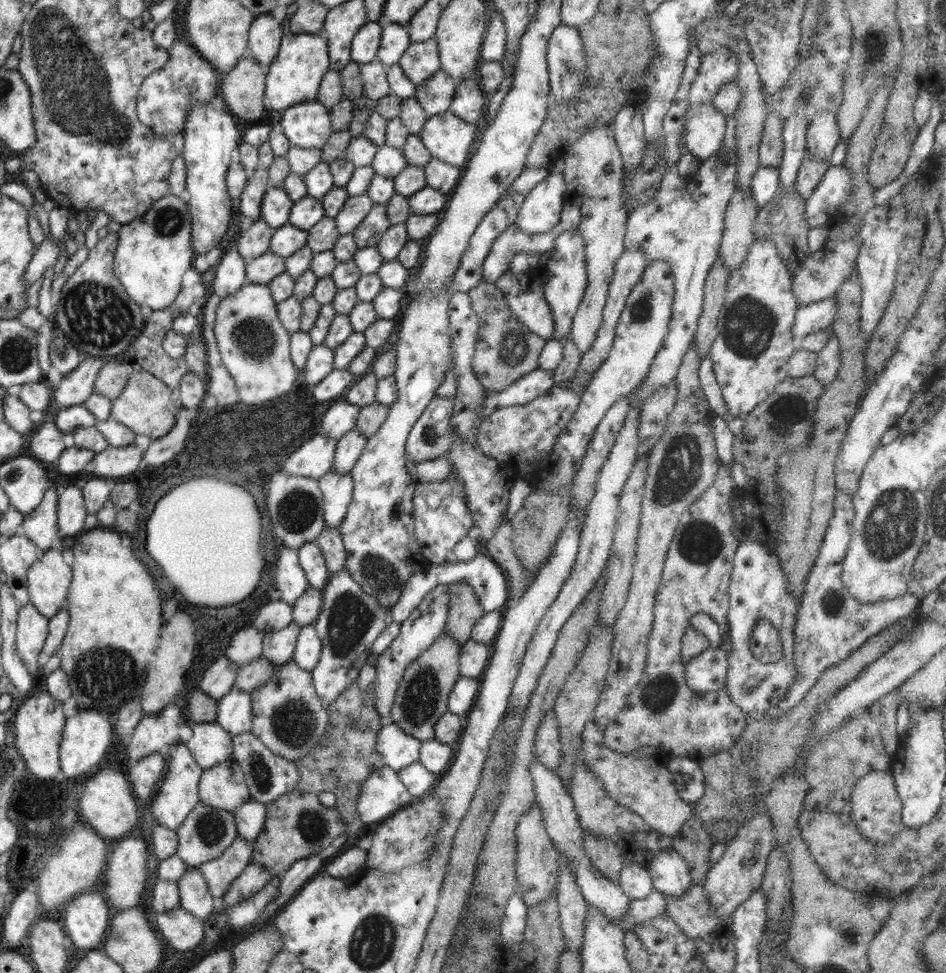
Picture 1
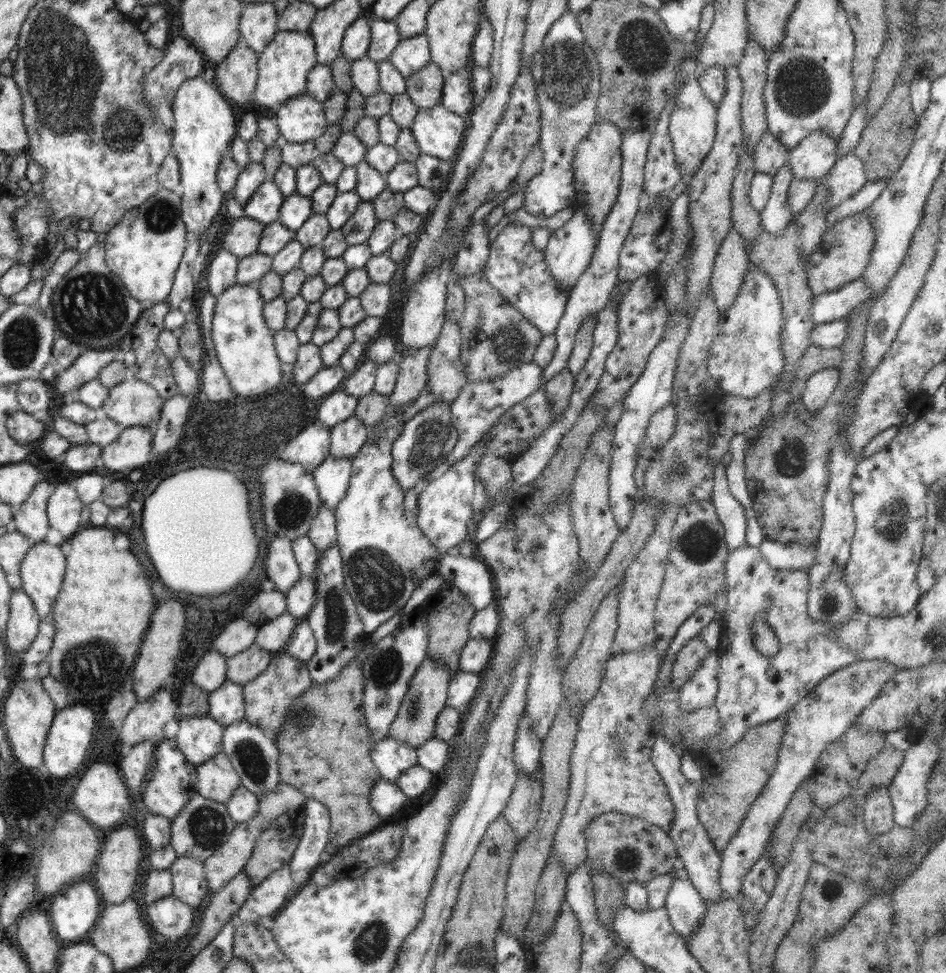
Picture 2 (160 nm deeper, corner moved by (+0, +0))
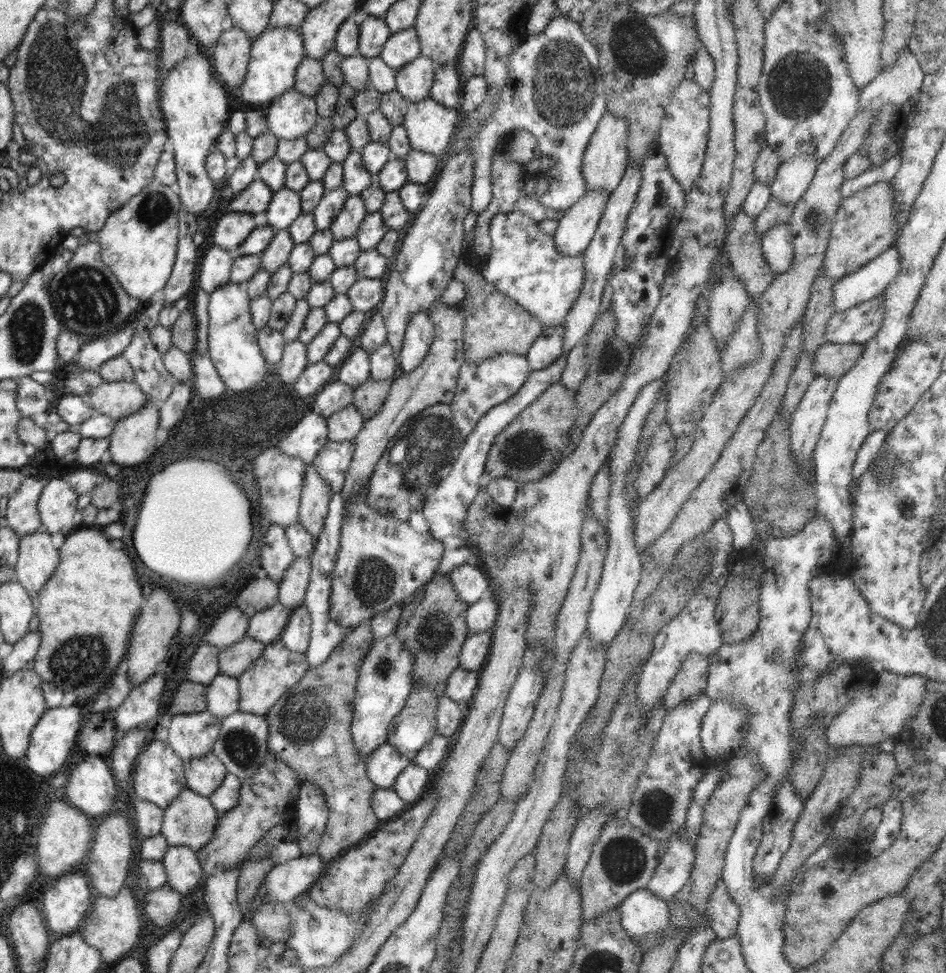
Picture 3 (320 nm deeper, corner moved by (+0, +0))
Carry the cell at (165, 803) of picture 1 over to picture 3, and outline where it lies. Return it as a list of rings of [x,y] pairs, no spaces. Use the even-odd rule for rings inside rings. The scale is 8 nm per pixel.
[[[159,737],[144,747],[137,758],[136,770],[134,770],[134,792],[140,799],[154,803],[164,810],[171,800],[178,796],[182,789],[186,789],[184,762],[172,751],[164,737]]]

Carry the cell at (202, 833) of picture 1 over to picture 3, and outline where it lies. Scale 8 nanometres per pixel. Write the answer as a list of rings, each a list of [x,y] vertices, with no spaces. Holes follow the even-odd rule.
[[[188,788],[182,789],[163,811],[161,836],[169,846],[186,846],[196,853],[206,848],[210,840],[214,840],[220,813],[214,808],[209,797],[199,795]]]

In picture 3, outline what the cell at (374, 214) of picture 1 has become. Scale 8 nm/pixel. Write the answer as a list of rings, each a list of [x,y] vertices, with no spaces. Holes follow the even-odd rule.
[[[350,195],[344,200],[344,208],[340,214],[336,214],[336,221],[330,224],[330,233],[335,240],[346,240],[356,238],[360,224],[368,212],[361,195]]]

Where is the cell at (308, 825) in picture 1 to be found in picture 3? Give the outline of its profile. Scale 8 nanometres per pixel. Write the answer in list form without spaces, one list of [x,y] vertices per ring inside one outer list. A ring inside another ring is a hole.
[[[249,858],[244,864],[240,865],[241,869],[237,880],[237,901],[244,916],[247,916],[256,891],[263,884],[272,867],[269,858],[262,860]]]

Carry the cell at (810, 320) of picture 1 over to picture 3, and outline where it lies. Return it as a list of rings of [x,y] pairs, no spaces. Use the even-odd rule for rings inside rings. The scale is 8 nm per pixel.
[[[888,248],[880,256],[856,272],[844,276],[834,284],[835,312],[852,308],[883,294],[890,283],[896,281],[901,257],[896,248]]]

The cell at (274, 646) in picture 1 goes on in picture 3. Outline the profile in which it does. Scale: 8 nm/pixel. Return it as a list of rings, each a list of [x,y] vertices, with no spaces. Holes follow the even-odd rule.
[[[278,602],[270,608],[257,612],[249,617],[247,635],[265,645],[280,640],[279,636],[288,624],[291,611],[291,608],[286,608]]]

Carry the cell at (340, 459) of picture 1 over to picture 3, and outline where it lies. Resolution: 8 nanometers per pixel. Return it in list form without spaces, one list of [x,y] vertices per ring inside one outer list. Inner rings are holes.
[[[350,403],[333,412],[327,419],[327,437],[336,442],[353,441],[362,430],[365,418]]]

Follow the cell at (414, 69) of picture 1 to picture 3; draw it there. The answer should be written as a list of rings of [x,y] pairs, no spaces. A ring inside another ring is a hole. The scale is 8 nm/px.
[[[414,27],[405,28],[389,35],[380,58],[394,70],[420,56],[420,43]]]

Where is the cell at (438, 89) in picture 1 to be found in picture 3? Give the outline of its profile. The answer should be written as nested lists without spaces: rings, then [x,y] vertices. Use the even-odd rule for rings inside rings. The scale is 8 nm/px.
[[[420,55],[395,71],[396,88],[408,102],[420,102],[430,97],[430,88],[434,82],[432,59]]]

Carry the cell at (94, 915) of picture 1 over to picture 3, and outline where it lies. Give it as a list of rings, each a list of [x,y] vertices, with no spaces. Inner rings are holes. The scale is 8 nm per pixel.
[[[82,874],[59,876],[54,886],[44,892],[41,906],[45,924],[60,934],[77,934],[91,904],[90,886]]]

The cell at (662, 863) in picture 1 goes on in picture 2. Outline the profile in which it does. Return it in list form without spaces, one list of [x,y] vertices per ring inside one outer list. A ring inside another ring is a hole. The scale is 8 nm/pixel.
[[[681,864],[670,873],[673,874],[673,883],[664,907],[675,931],[686,941],[703,921],[705,902],[690,882],[686,869]]]

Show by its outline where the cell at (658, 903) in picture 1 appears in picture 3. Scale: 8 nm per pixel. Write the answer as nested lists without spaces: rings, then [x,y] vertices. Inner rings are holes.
[[[677,834],[666,842],[667,848],[651,875],[647,889],[670,903],[673,896],[688,882],[695,863],[695,844]]]

